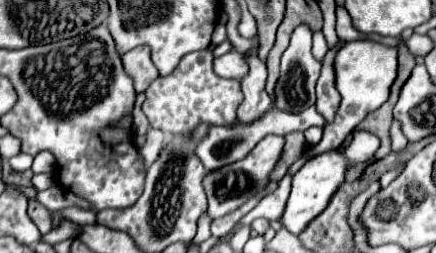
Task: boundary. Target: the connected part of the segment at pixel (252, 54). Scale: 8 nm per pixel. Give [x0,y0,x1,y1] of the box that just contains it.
[237,45,271,123]

